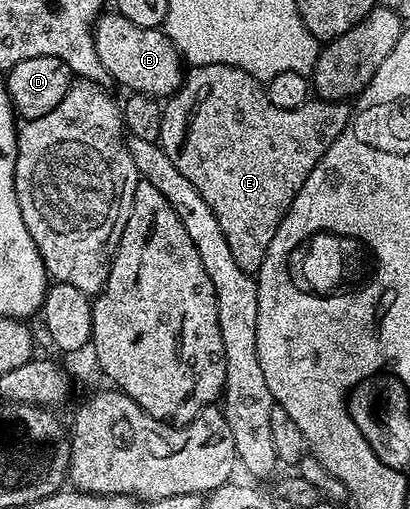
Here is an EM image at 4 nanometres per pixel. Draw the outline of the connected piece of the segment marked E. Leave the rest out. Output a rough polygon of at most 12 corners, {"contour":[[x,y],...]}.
{"contour":[[196,65],[158,141],[257,274],[346,101]]}

